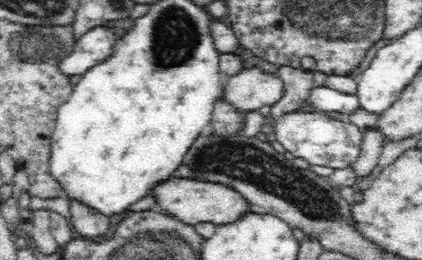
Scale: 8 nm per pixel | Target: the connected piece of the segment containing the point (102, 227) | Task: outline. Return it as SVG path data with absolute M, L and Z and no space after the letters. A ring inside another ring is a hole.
M78 201L69 203L73 230L87 239L99 239L101 235L107 235L111 229L111 219L101 215L98 211L93 211Z

